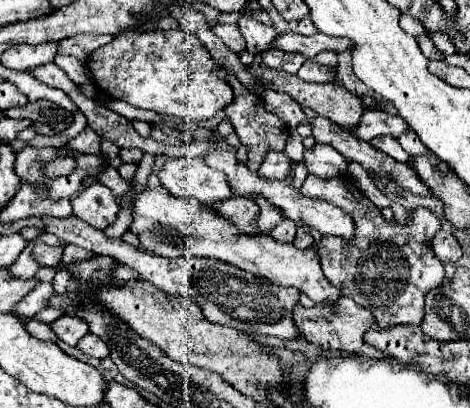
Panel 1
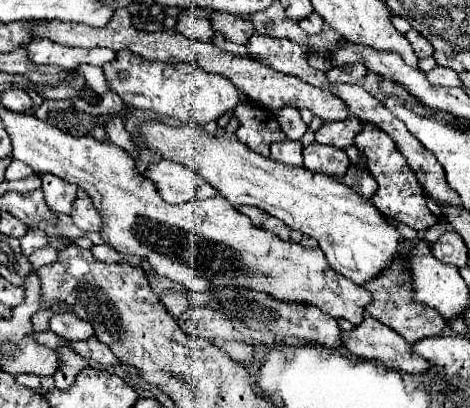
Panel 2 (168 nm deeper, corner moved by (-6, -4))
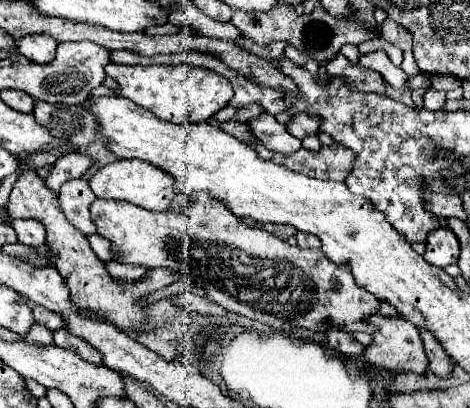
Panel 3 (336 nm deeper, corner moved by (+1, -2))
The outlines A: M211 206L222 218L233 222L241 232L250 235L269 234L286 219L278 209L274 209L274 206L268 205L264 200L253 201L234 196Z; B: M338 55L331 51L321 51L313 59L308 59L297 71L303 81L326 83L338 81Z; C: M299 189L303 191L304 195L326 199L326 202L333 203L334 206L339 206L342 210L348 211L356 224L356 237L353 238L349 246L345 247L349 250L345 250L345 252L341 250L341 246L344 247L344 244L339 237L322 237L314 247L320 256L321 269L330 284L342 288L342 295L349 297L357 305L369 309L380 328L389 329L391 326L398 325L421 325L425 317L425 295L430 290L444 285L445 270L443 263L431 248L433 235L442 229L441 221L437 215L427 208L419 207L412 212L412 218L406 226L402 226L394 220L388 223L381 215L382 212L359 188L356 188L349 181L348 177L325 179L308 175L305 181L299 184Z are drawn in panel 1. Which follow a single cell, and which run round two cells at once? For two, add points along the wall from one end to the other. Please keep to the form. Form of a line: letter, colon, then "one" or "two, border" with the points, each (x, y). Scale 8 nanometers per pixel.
A: two, border (257, 201), (256, 205), (259, 211), (257, 220), (262, 232)
B: two, border (311, 60), (317, 64), (334, 66), (336, 68)
C: one

